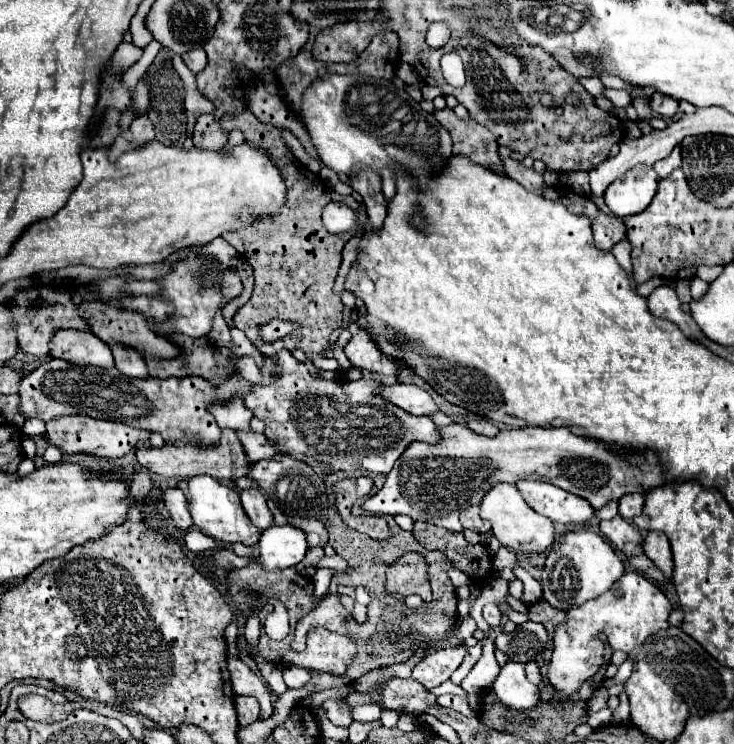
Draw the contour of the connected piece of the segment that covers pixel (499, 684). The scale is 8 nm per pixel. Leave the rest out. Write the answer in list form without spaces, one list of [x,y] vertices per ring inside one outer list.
[[[508,661],[492,683],[492,691],[504,707],[518,713],[528,713],[540,703],[540,689],[526,679],[522,663]]]

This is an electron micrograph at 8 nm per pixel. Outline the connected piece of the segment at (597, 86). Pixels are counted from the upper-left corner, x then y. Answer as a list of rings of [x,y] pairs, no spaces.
[[[582,77],[579,81],[592,96],[597,97],[603,95],[605,87],[598,77]]]

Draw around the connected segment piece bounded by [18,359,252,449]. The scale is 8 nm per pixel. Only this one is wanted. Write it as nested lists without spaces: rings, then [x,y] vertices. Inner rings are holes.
[[[50,359],[50,361],[44,361],[40,367],[36,367],[30,375],[26,375],[20,381],[18,413],[24,419],[38,417],[42,421],[52,421],[60,415],[88,415],[88,417],[96,417],[96,419],[110,419],[110,421],[120,421],[124,425],[134,425],[136,429],[144,429],[150,433],[160,433],[164,443],[176,443],[180,439],[180,435],[194,437],[198,441],[198,445],[202,449],[206,449],[206,447],[216,447],[220,441],[220,433],[222,433],[220,427],[216,425],[212,413],[208,411],[208,407],[214,403],[228,401],[228,399],[232,399],[232,395],[244,397],[244,393],[250,393],[250,391],[252,391],[252,383],[248,383],[240,375],[234,375],[220,385],[214,385],[208,379],[196,377],[196,375],[168,377],[168,379],[156,379],[156,377],[132,379],[132,377],[122,375],[118,369],[106,371],[100,367],[76,367],[62,359]]]

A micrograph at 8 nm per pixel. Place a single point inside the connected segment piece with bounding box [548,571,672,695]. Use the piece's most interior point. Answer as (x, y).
(632, 609)

